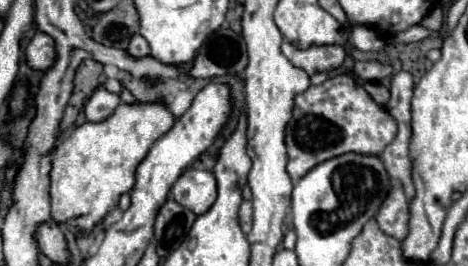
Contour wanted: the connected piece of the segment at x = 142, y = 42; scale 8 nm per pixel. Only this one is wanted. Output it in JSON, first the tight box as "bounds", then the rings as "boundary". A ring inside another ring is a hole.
{"bounds":[128,33,150,57],"boundary":[[[136,33],[136,35],[130,39],[128,53],[130,53],[130,55],[138,55],[138,57],[148,55],[148,53],[150,53],[150,45],[148,45],[148,41],[146,41],[142,35],[138,35],[138,33]]]}

